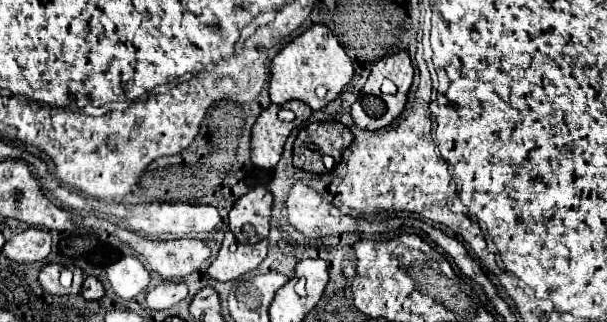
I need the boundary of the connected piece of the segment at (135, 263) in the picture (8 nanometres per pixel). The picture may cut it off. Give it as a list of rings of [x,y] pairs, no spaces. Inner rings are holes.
[[[124,256],[122,260],[110,264],[106,274],[114,292],[124,300],[134,298],[150,284],[150,274],[136,256]]]

